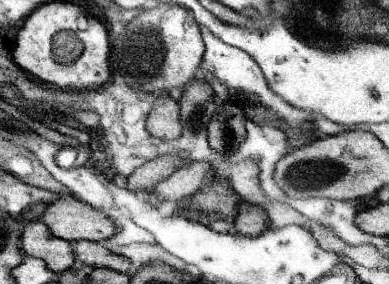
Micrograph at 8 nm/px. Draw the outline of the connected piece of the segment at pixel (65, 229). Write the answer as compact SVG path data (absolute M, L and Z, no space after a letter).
M65 194L49 204L43 214L43 222L49 226L53 236L69 242L99 242L111 238L117 232L117 224L107 214L71 194Z

